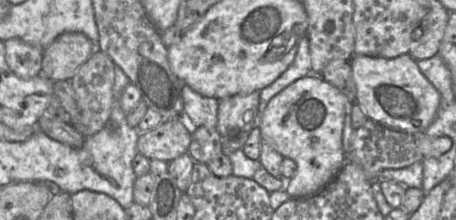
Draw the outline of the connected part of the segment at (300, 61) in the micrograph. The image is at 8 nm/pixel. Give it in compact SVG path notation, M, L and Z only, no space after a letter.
M305 35L299 42L299 46L293 62L289 67L269 86L259 92L258 119L262 116L268 102L272 97L296 80L313 73L311 71L311 58L309 40Z

